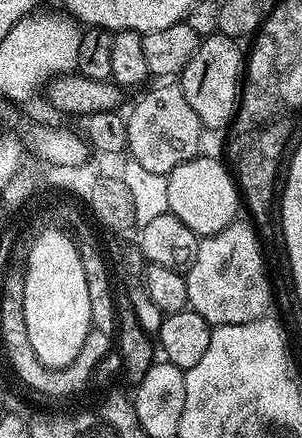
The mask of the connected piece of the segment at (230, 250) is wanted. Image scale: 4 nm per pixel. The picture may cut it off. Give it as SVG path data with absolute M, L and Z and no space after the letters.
M235 218L224 230L201 237L196 258L184 272L189 307L212 326L261 320L271 311L270 280L262 257L263 241L255 225L249 219L242 219Z

